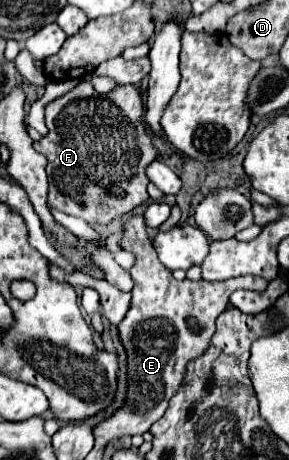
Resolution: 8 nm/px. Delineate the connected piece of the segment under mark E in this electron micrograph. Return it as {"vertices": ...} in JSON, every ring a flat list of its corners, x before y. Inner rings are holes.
{"vertices":[[133,215,125,221,119,247,135,255,135,265,131,267,131,307,125,319,117,325,119,339,127,353,129,381,123,407,97,425,129,425,129,435,133,435,133,429,137,429,137,433,145,433,157,419,163,417,169,399,177,393,177,387,181,387,185,379,185,365,201,357,209,347,215,331,215,319,227,309,231,293,237,289,264,291,268,282,255,275,233,277,217,283,209,283,205,279,177,281,173,273,157,259,141,215],[187,317,195,317,203,331,189,331,185,321]]}

